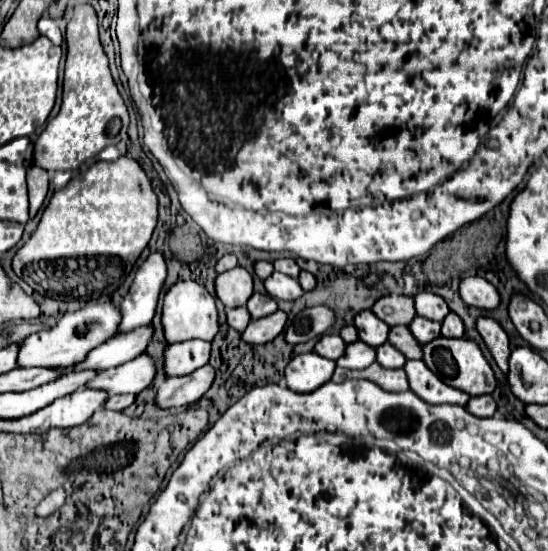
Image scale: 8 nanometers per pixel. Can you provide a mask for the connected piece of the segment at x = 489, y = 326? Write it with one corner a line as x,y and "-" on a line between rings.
480,317
478,319
478,333
482,335
486,347
490,349
496,365
502,369
502,373
508,373
508,359
510,359
510,341
500,323
496,323
490,317

